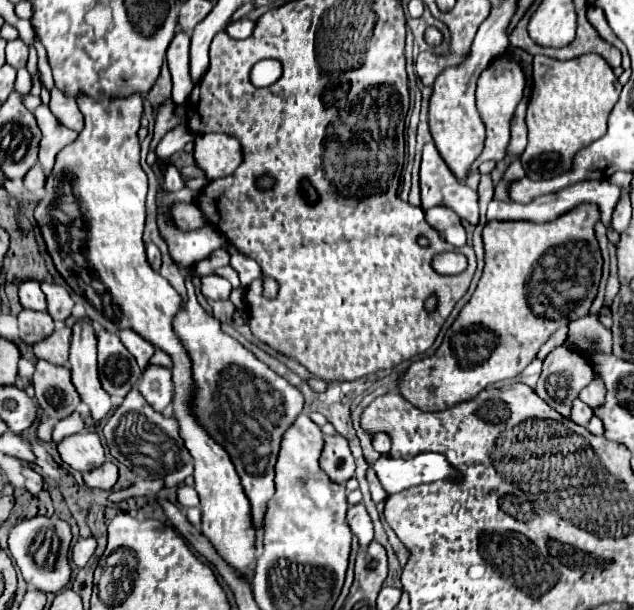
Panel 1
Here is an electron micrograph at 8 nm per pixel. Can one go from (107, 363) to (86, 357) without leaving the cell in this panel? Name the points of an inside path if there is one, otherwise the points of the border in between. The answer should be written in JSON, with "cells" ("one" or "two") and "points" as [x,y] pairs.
{"cells":"two","points":[[98,329],[97,360],[100,383],[102,384],[104,391],[106,391],[108,395],[111,395],[111,398],[114,400]]}

